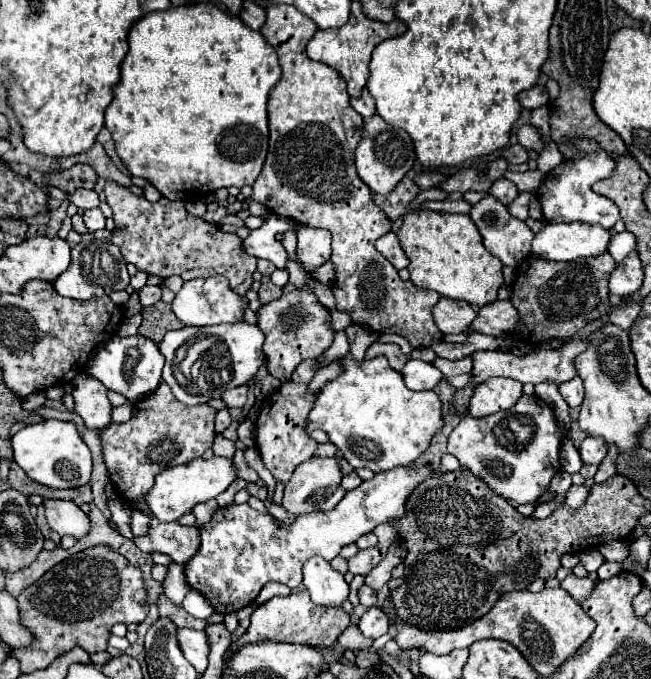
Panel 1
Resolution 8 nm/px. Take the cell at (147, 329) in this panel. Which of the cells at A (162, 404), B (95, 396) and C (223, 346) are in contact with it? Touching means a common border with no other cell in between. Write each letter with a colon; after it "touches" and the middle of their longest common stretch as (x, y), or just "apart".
A: apart
B: apart
C: touches (170, 330)

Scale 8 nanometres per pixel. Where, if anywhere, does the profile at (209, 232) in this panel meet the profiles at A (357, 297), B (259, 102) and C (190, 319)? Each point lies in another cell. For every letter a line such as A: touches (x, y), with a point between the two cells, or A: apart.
A: apart
B: touches (173, 199)
C: touches (230, 284)

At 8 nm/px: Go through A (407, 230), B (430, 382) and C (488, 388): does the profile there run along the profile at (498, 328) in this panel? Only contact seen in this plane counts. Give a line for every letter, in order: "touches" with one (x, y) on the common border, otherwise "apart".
A: touches (487, 304)
B: apart
C: apart

